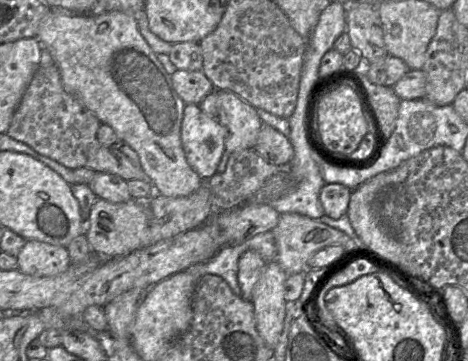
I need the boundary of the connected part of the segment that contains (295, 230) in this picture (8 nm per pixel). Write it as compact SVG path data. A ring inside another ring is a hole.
M298 213L280 214L279 221L272 232L277 247L276 261L287 275L305 272L308 269L309 259L320 249L332 244L345 246L351 242L351 239L343 231Z

